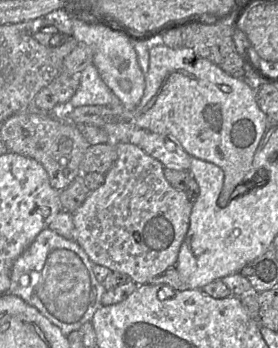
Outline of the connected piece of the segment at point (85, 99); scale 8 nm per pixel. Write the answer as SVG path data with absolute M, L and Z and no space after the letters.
M90 64L80 73L80 84L65 109L84 105L121 104L101 79L97 68Z

